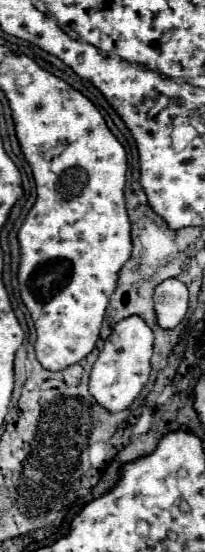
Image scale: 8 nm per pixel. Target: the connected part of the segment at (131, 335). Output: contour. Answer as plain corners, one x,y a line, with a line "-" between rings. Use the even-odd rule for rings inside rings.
132,314
124,320
120,320
112,334
108,336
104,350
100,352
96,364
92,366
90,374
90,394
108,410
108,412
120,412
126,410
134,398
140,394
144,384
150,376
150,358
152,358
152,330
146,324
146,320
138,314

